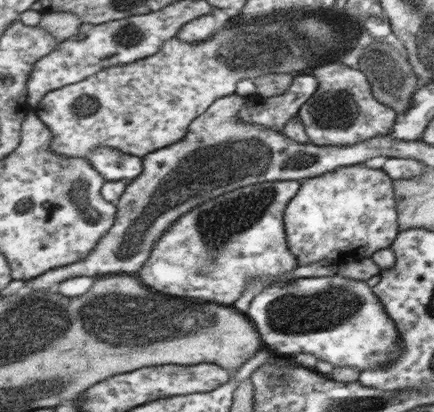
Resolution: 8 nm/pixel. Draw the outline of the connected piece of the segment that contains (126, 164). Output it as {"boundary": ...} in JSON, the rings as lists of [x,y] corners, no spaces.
{"boundary":[[[107,146],[92,149],[85,158],[110,181],[134,180],[143,169],[143,157]]]}

